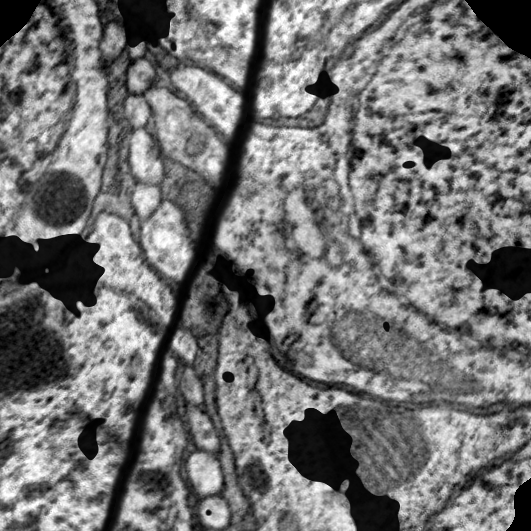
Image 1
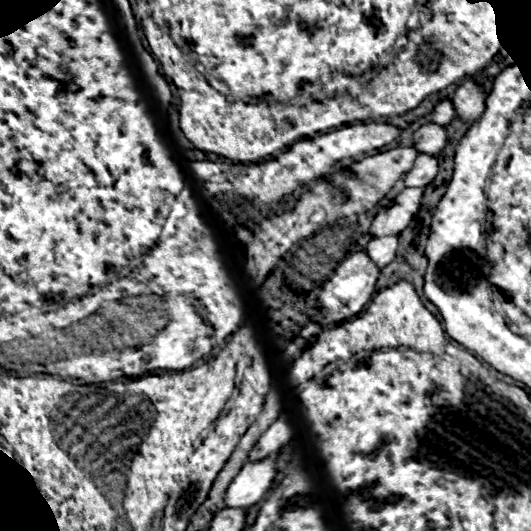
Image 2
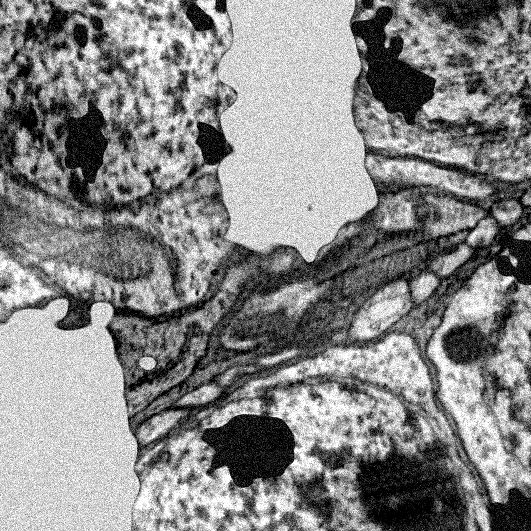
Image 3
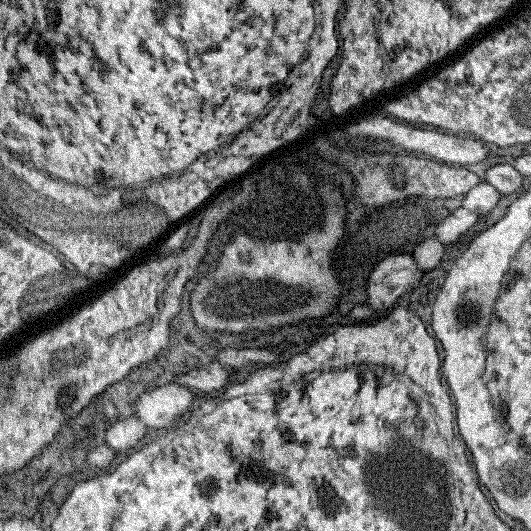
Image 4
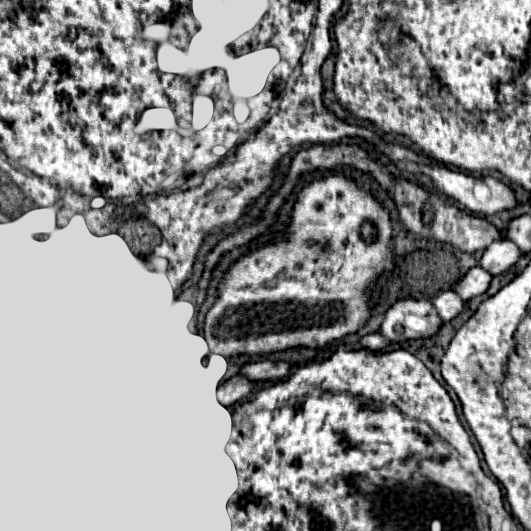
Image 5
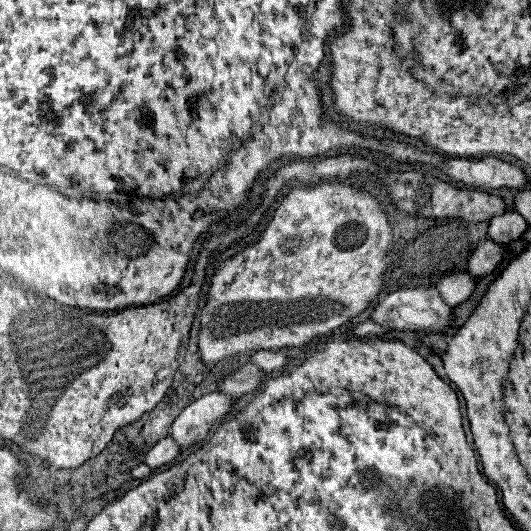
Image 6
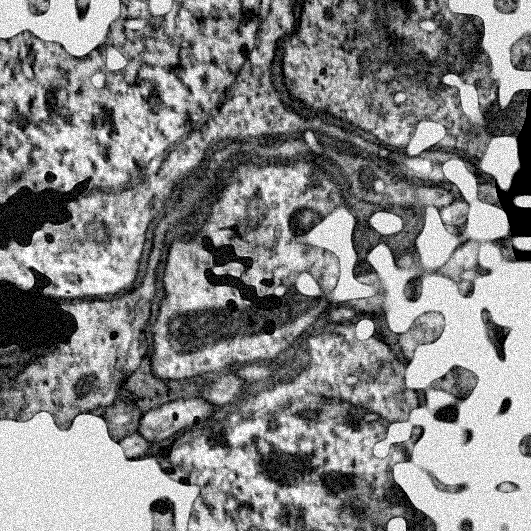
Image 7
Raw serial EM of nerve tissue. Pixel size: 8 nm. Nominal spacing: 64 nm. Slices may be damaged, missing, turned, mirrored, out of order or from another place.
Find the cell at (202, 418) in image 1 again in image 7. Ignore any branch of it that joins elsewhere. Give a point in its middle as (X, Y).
(228, 388)

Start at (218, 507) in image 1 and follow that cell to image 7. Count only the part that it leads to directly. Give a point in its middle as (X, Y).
(135, 447)

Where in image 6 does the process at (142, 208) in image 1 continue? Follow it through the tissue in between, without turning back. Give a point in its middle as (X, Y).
(456, 288)

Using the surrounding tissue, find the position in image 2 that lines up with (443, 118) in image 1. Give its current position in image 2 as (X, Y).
(121, 93)

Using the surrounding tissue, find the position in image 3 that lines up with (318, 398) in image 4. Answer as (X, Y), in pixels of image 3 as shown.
(307, 407)

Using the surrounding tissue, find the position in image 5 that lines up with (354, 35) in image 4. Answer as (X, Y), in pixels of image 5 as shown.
(348, 32)

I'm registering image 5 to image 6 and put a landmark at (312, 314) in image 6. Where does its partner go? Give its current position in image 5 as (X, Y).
(333, 319)

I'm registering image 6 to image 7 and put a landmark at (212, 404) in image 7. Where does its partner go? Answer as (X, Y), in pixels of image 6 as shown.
(245, 394)

